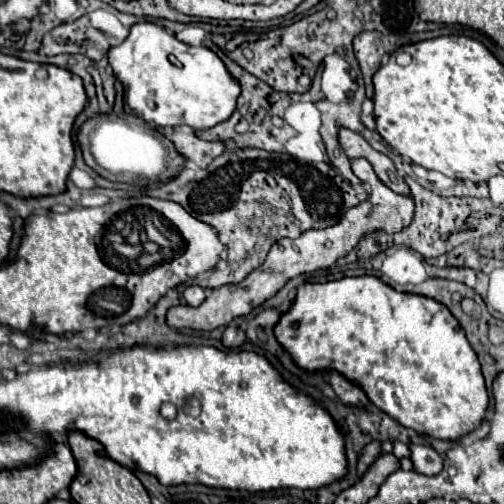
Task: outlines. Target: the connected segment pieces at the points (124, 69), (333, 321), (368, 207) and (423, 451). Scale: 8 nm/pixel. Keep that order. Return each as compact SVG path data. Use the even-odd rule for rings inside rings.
M134 24L130 36L120 46L110 48L108 64L124 84L126 98L134 114L156 126L176 128L188 124L192 130L206 130L228 120L236 110L240 82L228 72L220 56L206 46L180 42L158 24ZM172 52L182 62L182 68L176 68L168 60L168 54Z
M376 276L342 278L326 284L304 284L296 302L274 328L278 342L304 370L336 370L358 384L374 406L398 420L404 428L440 440L458 440L480 428L490 396L476 352L466 340L460 322L450 310L426 296L402 294Z
M364 158L352 160L352 170L364 184L370 184L372 192L370 192L370 198L366 200L366 204L354 206L350 210L350 218L342 216L342 220L338 220L334 226L328 226L328 228L322 228L322 230L302 232L294 240L292 238L278 240L270 248L264 264L260 268L256 268L244 282L210 290L206 300L198 308L192 308L188 304L178 304L178 306L170 308L168 310L168 324L172 328L194 328L194 330L214 330L222 324L230 324L234 318L246 316L254 308L258 308L266 300L270 300L290 278L332 266L340 256L348 254L360 242L360 238L364 234L374 232L374 230L394 234L394 232L400 232L402 228L406 228L412 222L412 218L414 218L414 200L410 196L400 196L400 194L392 192L388 186L384 186L380 182L380 178L376 176L376 172L372 170L370 162L364 160Z
M410 444L410 460L414 464L414 470L426 476L434 476L442 470L444 460L442 456L432 448L432 446L424 446L424 444Z

